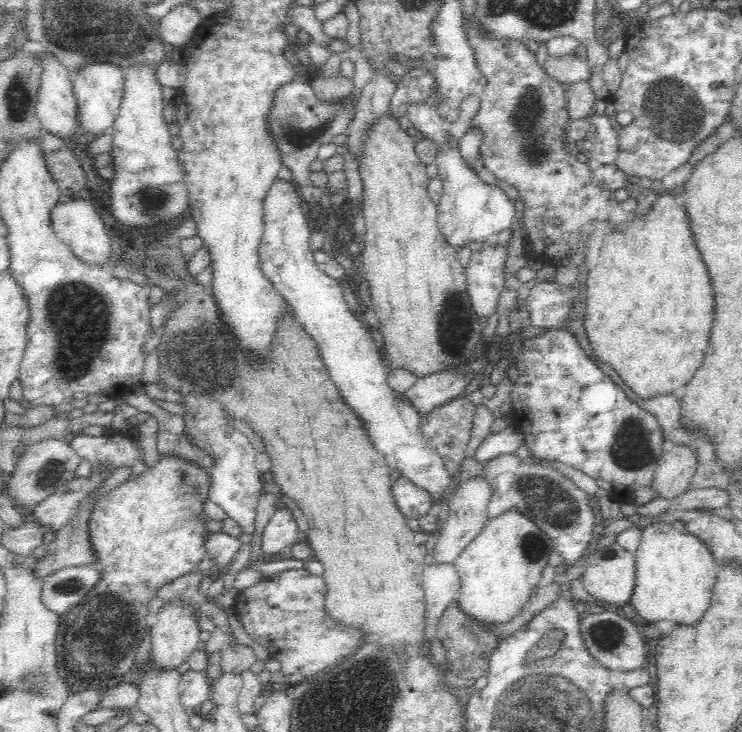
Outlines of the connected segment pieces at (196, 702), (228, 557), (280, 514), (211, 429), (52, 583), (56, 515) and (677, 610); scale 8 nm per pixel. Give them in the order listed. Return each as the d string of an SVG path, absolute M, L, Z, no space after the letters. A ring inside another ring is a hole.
M188 670L181 675L178 692L180 702L187 711L201 707L205 700L211 698L212 684L204 672Z
M212 533L208 536L208 540L206 540L207 557L213 561L212 567L216 574L215 578L220 577L221 573L228 569L234 554L238 552L242 544L246 543L240 541L238 537L229 536L225 533Z
M281 505L262 534L263 556L277 555L286 547L292 547L299 533L292 510Z
M202 395L181 396L183 401L177 403L185 409L183 419L189 439L215 458L215 463L209 468L211 475L209 500L222 507L232 521L238 522L244 533L253 533L258 498L265 493L262 473L255 465L255 456L260 448L254 446L246 434L234 428L234 418L226 414L220 403Z
M97 565L68 566L48 575L42 584L44 606L58 614L66 614L82 602L102 580Z
M92 472L88 477L76 476L48 494L31 512L31 519L44 527L45 531L58 531L77 512L82 498L94 490L98 477Z
M650 524L641 530L642 538L634 556L636 561L636 588L630 604L644 620L672 621L692 624L702 618L712 600L716 583L716 567L712 551L696 535L686 533L677 524Z

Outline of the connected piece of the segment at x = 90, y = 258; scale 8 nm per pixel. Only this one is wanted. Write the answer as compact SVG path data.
M70 198L60 200L50 210L50 226L54 234L66 243L70 250L84 262L104 265L106 258L110 256L110 236L107 232L104 220L100 218L92 202L86 198Z

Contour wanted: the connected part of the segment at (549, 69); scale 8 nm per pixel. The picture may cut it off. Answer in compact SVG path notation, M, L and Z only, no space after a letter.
M575 54L556 57L548 55L542 67L546 75L566 86L567 83L589 81L591 76L588 60Z

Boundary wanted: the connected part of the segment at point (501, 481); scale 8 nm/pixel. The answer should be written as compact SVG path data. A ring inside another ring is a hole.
M500 455L484 462L483 474L493 488L487 507L489 518L497 518L505 511L515 508L532 519L551 540L560 557L560 570L567 571L578 562L587 548L591 548L598 529L595 526L590 497L573 481L557 469L532 460L523 462L516 455Z

